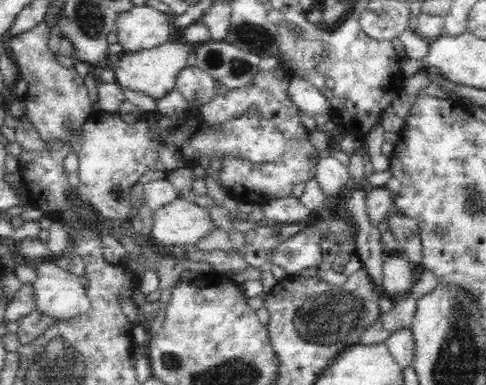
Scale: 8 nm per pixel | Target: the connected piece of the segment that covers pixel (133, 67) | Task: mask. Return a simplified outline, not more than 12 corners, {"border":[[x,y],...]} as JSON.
{"border":[[164,41],[123,52],[115,84],[162,98],[174,90],[193,45]]}

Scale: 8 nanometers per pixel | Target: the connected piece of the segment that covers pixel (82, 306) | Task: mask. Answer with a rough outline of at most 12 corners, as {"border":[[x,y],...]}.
{"border":[[38,260],[28,296],[56,324],[88,310],[81,277]]}

